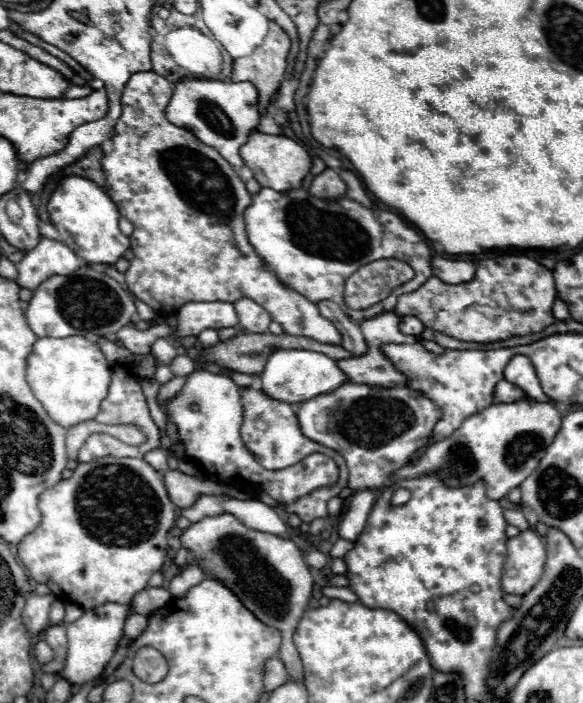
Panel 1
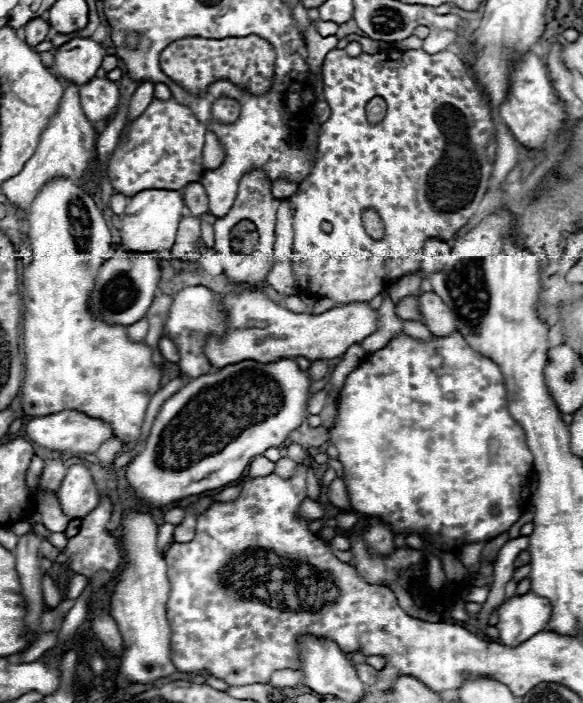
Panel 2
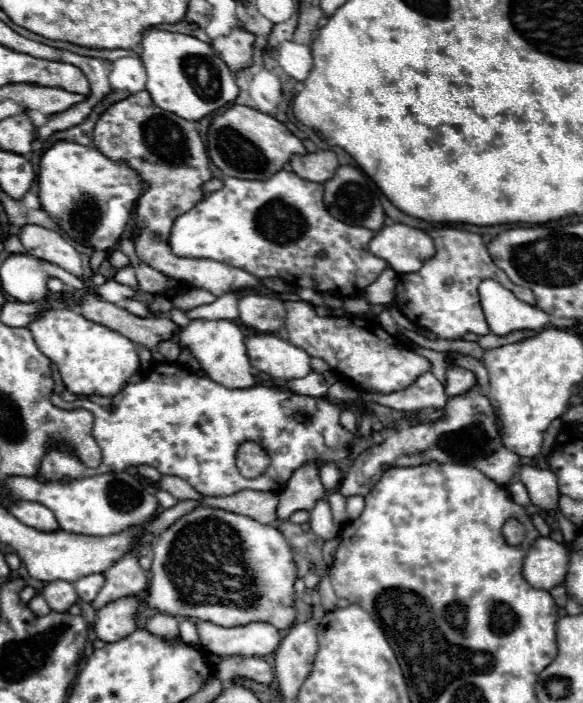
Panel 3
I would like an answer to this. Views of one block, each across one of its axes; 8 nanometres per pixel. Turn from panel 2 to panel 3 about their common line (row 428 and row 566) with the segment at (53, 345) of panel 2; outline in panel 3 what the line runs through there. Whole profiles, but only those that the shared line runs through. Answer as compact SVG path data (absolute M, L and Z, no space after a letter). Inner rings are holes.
M136 550L128 552L122 560L118 560L110 572L104 574L106 576L106 584L104 588L98 592L96 600L92 602L92 606L98 610L104 604L124 598L124 596L134 596L138 592L144 592L148 586L148 578L146 572L142 570L142 566L138 564L138 554Z

